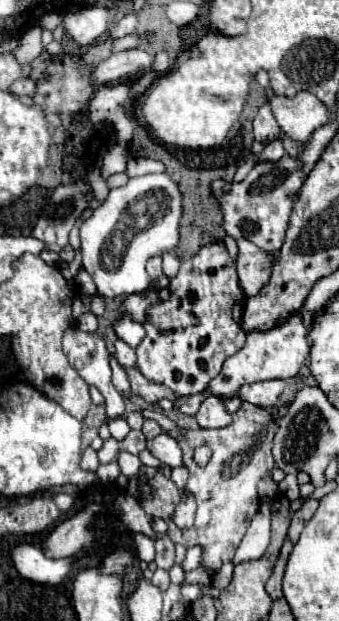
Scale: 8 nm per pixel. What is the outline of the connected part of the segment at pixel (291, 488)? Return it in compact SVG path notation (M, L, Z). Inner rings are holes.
M287 474L285 478L278 484L279 488L284 488L285 495L290 501L300 497L299 484L297 477L292 474Z

